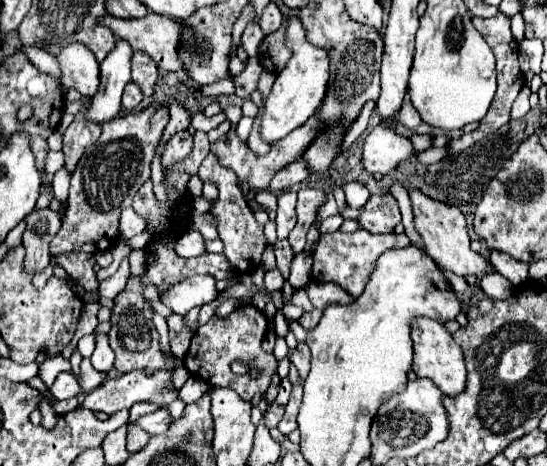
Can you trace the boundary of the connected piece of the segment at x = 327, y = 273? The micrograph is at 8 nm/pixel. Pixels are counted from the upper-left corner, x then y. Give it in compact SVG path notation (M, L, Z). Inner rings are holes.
M358 230L354 234L322 234L320 242L312 254L314 266L312 266L312 280L320 282L334 282L342 286L350 296L358 298L364 292L364 286L370 278L370 272L374 270L376 258L390 248L404 248L410 244L410 238L406 234L372 234L368 230Z

